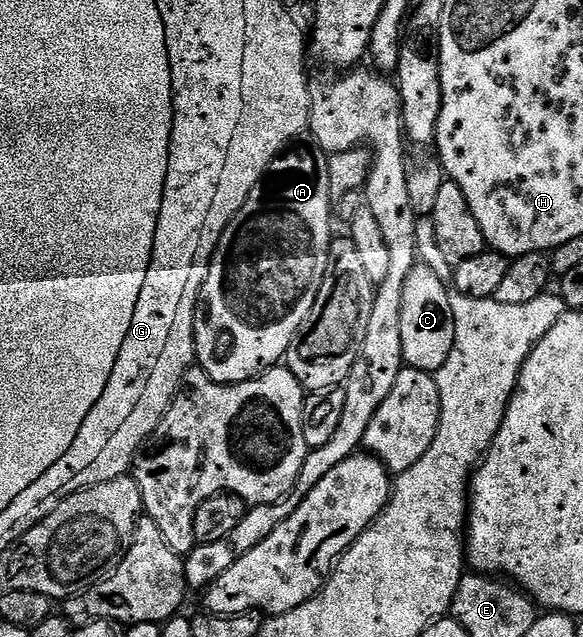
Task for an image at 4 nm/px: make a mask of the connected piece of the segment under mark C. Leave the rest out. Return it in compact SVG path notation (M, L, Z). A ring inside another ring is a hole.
M418 266L407 274L407 282L403 286L403 358L410 368L418 368L424 372L437 373L447 362L447 354L451 354L451 346L455 346L455 318L449 301L450 289L429 268Z

